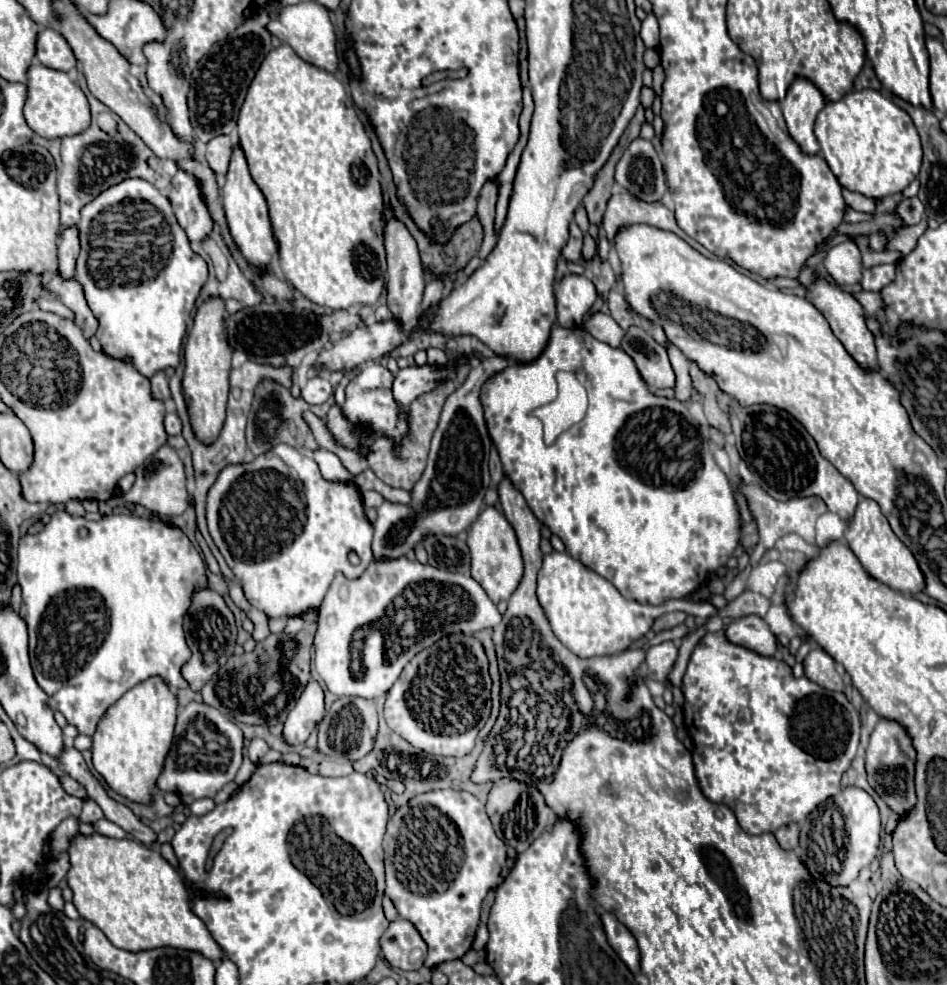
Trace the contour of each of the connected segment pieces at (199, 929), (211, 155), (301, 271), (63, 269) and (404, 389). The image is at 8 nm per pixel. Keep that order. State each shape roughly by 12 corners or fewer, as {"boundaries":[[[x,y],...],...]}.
{"boundaries":[[[78,835],[68,885],[120,949],[224,957],[154,849]],[[232,137],[204,145],[204,157],[218,177],[226,175]],[[262,61],[238,137],[306,299],[384,289],[378,159],[332,73]],[[66,229],[58,243],[58,273],[72,279],[80,251],[78,229]],[[454,363],[400,369],[392,383],[398,407],[456,377]]]}

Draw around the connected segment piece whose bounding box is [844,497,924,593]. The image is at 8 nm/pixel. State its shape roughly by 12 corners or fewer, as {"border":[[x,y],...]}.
{"border":[[862,497],[844,539],[884,585],[920,593],[924,575],[876,501]]}

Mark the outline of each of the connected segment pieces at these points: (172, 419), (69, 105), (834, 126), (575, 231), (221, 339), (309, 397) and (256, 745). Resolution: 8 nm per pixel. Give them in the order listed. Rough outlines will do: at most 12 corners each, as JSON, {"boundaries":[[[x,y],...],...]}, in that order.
{"boundaries":[[[166,413],[168,435],[182,433],[182,421],[176,413]],[[28,67],[24,119],[46,139],[90,125],[86,95],[64,71]],[[874,89],[816,117],[842,187],[900,193],[920,171],[910,115]],[[570,223],[570,239],[562,255],[574,263],[582,259],[582,231]],[[224,299],[198,307],[184,359],[194,433],[226,419],[230,345]],[[322,377],[308,379],[302,399],[322,405],[334,395],[332,385]],[[252,739],[248,757],[258,761],[266,755],[268,747],[262,739]]]}

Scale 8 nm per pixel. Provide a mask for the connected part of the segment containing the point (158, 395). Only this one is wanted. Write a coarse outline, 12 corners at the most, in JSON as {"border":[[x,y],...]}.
{"border":[[162,371],[150,379],[152,395],[170,399],[168,379]]}

